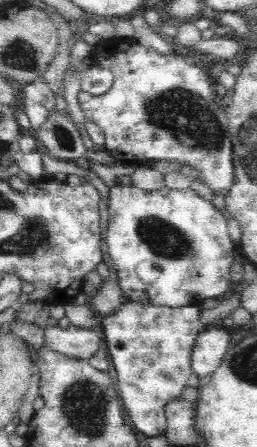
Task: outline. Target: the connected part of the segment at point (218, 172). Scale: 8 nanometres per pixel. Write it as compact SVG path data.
M138 44L130 45L116 56L111 53L99 55L93 64L106 67L113 74L113 82L107 92L93 95L86 91L78 93L78 102L86 117L100 132L104 133L105 150L117 161L139 163L144 160L174 160L181 165L190 166L198 172L198 178L208 186L212 194L226 196L235 181L232 144L228 136L229 123L225 108L219 102L219 95L214 91L215 82L199 65L193 64L187 56L160 55L153 49Z

